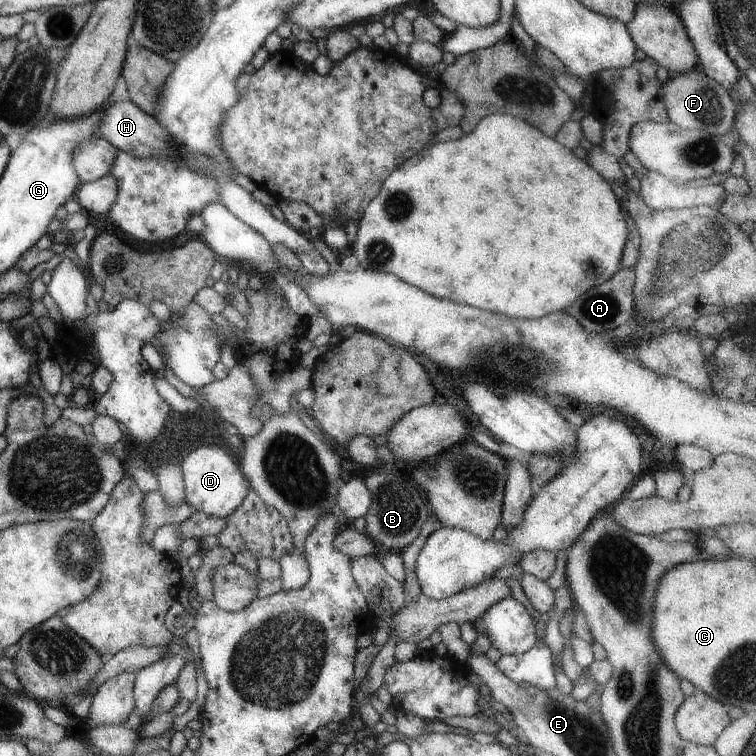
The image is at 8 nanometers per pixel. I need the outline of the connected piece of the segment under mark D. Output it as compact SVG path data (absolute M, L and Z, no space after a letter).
M223 444L219 446L202 445L180 462L184 482L184 501L193 510L207 514L207 516L225 518L241 504L249 486L247 486L246 478L243 478L244 474L239 472L240 466L237 466L239 461L235 461L235 457L231 455L231 451Z

